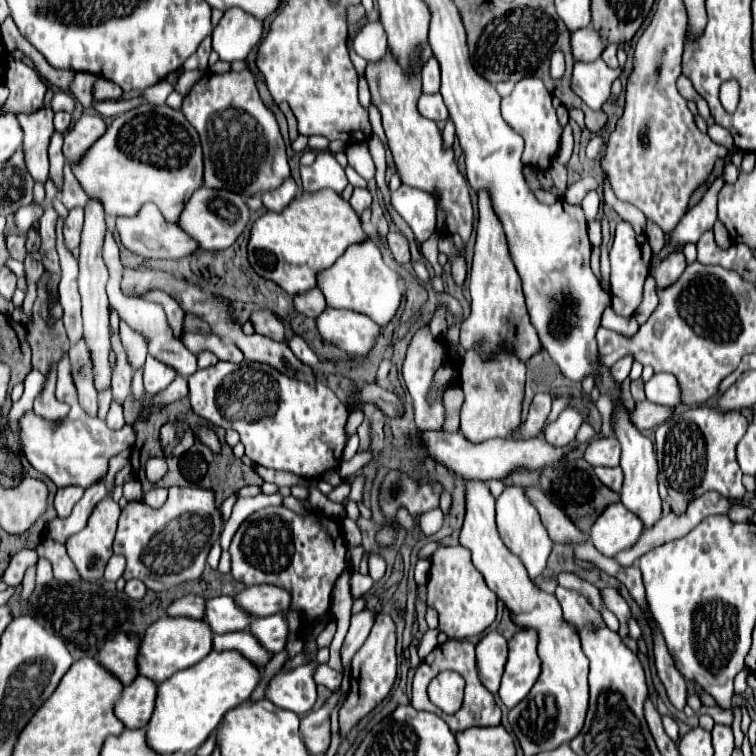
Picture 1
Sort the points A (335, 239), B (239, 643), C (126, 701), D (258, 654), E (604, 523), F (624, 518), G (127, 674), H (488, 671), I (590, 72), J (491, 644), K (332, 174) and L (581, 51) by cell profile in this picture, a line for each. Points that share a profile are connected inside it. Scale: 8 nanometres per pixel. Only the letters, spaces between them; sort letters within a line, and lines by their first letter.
A
B D
C
E F
G
H J
I
K
L

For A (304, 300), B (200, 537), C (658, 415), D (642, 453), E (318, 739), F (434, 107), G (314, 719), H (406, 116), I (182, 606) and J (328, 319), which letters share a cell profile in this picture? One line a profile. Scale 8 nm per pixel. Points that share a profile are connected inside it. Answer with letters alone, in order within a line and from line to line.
A
B
C
D
E G
F
H
I
J

